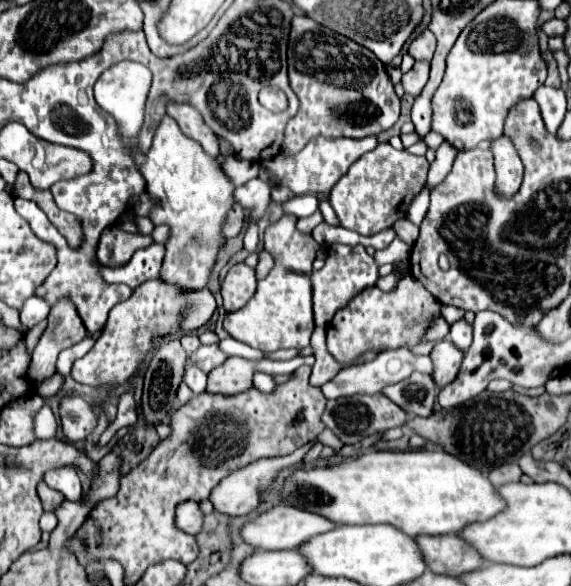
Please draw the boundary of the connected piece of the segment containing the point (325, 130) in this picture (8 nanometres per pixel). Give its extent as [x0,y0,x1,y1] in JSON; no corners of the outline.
[282,16,400,154]

